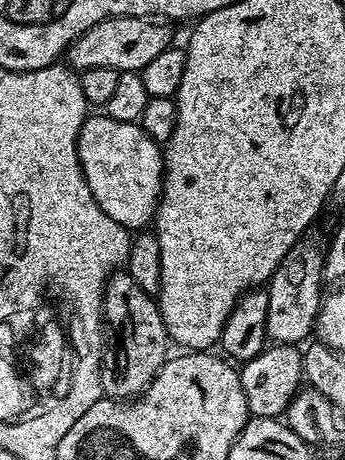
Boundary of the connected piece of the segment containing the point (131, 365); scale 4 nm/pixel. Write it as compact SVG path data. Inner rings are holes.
M119 269L108 278L104 289L102 329L105 336L101 389L109 399L127 401L142 395L169 358L169 340L159 304L133 281L131 274Z

